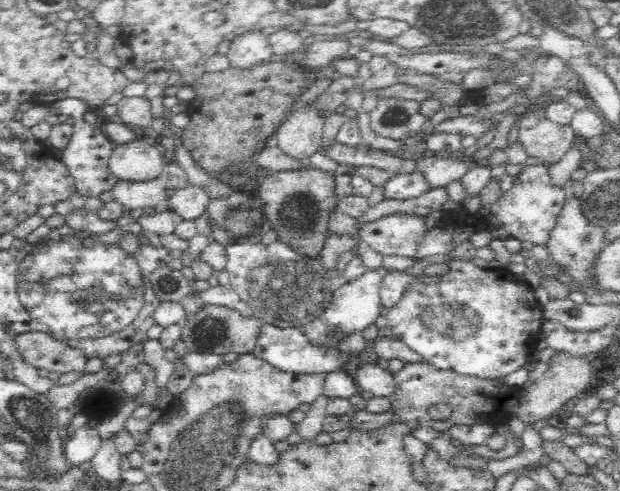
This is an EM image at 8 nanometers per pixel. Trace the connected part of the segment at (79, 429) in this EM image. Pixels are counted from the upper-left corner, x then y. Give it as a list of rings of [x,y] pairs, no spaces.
[[[77,422],[72,430],[71,437],[65,441],[65,457],[72,466],[79,466],[96,455],[102,439],[99,433],[90,427],[90,424]]]

